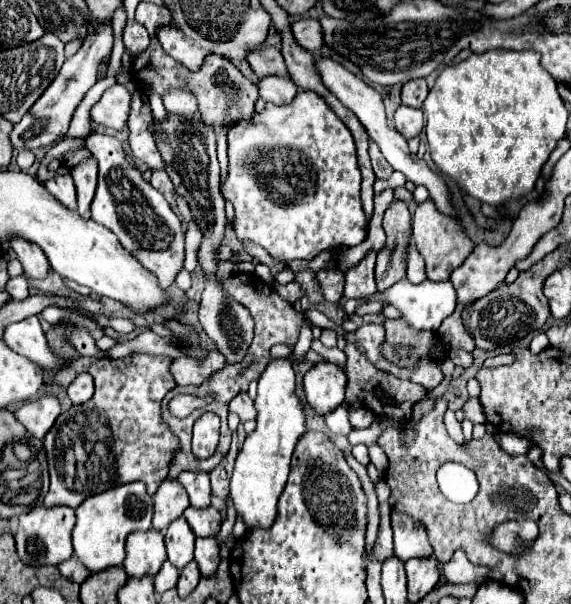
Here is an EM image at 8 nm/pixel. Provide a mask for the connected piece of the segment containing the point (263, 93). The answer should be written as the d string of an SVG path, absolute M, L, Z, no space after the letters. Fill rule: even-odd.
M264 77L260 79L258 89L260 97L274 105L288 105L298 93L298 87L286 77Z

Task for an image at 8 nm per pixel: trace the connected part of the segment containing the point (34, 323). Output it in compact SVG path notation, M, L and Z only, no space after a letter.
M26 317L20 323L8 325L4 331L6 345L16 351L18 355L28 357L36 365L40 365L46 371L54 371L58 367L68 365L46 341L46 335L42 331L42 325L38 317Z

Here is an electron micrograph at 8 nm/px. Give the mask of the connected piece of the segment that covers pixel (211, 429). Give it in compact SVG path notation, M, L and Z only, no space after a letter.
M207 412L196 419L192 430L192 453L196 457L206 459L212 457L220 439L220 417L213 412Z

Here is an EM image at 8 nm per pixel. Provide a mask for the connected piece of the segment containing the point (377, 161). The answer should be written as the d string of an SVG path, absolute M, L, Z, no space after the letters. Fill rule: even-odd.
M372 141L370 143L370 159L372 159L372 167L377 179L386 180L392 175L392 165L388 165L388 161L384 161L384 155L380 153L380 147Z

